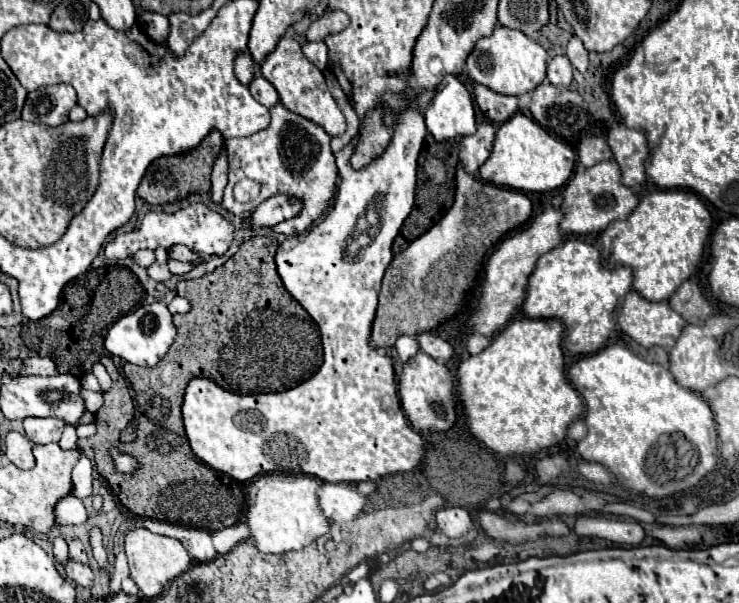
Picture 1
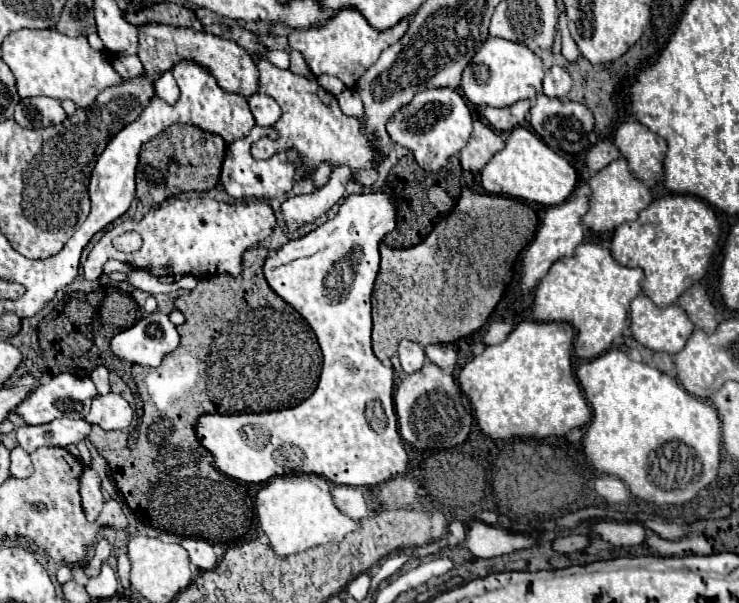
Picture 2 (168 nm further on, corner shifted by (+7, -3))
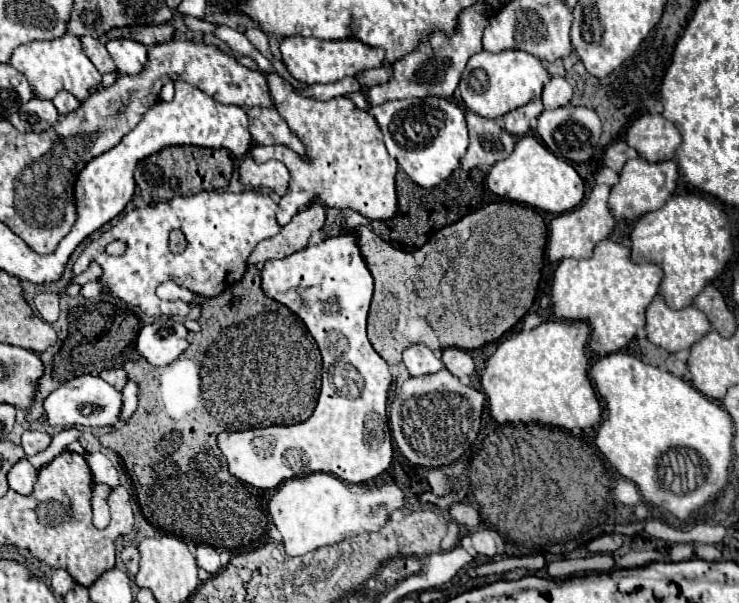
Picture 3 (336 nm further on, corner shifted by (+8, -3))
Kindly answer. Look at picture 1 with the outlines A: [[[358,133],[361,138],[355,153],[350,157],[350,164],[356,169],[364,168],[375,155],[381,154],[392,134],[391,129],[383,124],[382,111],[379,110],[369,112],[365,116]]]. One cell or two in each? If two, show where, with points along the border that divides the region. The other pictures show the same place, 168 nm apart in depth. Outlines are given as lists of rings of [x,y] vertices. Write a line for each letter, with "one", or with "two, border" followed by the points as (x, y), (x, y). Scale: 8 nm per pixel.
A: one

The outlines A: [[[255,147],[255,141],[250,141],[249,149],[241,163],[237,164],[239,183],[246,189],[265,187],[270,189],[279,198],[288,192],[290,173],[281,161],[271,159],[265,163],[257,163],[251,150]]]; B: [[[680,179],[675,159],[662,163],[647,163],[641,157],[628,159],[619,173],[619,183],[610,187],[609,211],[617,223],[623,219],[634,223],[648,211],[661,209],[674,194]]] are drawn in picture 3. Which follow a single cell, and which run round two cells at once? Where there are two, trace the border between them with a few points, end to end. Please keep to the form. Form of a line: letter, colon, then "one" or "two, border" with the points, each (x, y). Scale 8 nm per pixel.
A: one
B: one

